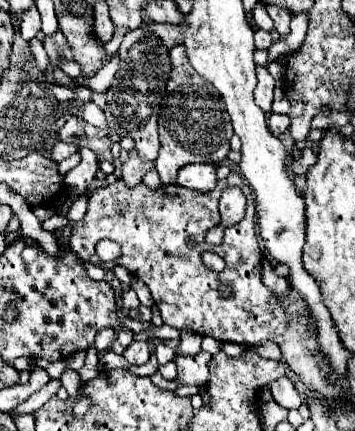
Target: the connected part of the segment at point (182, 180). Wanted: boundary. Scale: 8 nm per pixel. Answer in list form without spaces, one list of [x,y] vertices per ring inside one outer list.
[[[194,163],[194,165],[184,165],[178,171],[176,183],[188,189],[198,189],[198,191],[212,191],[216,187],[216,167],[212,163]]]

